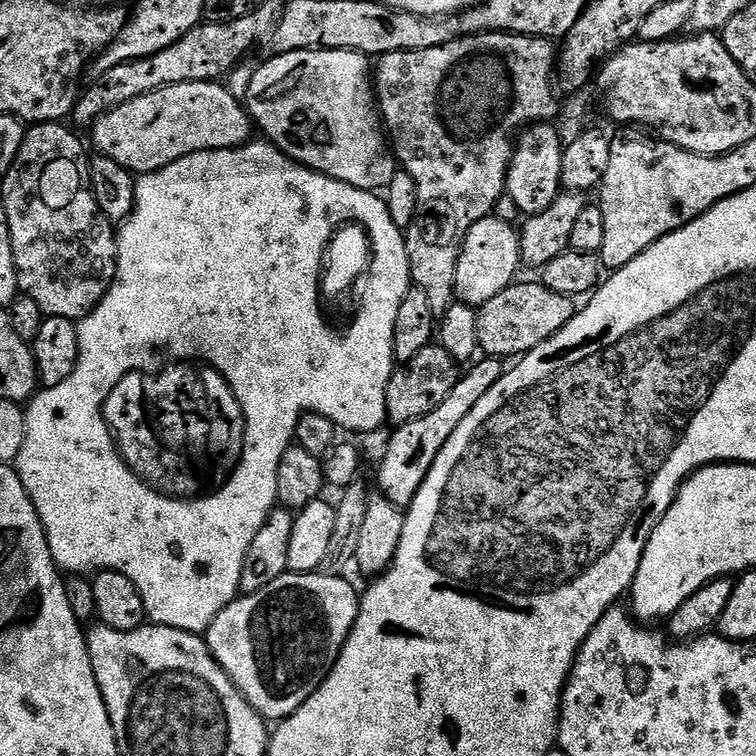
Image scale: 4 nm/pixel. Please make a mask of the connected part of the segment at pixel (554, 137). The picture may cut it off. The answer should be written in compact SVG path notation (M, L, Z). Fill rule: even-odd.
M552 122L529 124L517 136L512 149L512 160L508 164L504 187L525 217L542 214L542 210L551 206L554 198L558 198L562 191L562 154L565 141L560 140L560 132L556 126Z

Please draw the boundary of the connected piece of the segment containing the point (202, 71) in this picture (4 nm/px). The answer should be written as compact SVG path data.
M266 2L262 7L230 23L202 22L172 46L168 46L166 50L159 51L148 59L120 63L114 66L114 70L99 73L98 80L104 84L83 89L82 95L72 108L71 123L77 129L91 130L98 122L98 118L102 118L110 110L125 105L136 97L157 92L158 89L168 85L192 84L194 81L210 82L219 79L220 75L226 73L235 62L240 61L256 44L271 35L278 18L277 9L274 10L271 4Z

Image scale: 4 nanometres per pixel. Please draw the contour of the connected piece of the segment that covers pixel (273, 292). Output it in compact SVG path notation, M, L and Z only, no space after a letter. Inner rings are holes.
M245 142L238 148L211 148L209 152L195 152L162 166L156 172L145 172L137 179L134 210L118 228L116 277L112 279L110 290L102 302L98 302L95 310L76 325L78 362L74 366L74 374L70 374L66 382L58 382L58 386L41 387L27 401L24 414L26 439L22 442L22 454L18 454L14 461L16 473L22 478L22 486L26 486L26 494L38 510L57 568L68 574L126 574L126 578L138 586L138 594L142 594L146 614L152 624L197 634L207 633L216 615L237 599L246 550L250 550L254 534L262 530L262 522L266 522L273 508L277 507L278 462L282 462L282 454L293 447L296 427L305 412L322 414L334 421L337 429L344 431L345 428L348 432L376 432L380 427L385 427L388 419L386 390L394 371L394 318L398 318L398 306L402 306L402 298L406 298L409 288L413 287L405 233L394 226L387 203L377 193L358 190L346 182L338 182L320 172L313 172L311 168L289 160L271 142L252 143ZM198 354L206 354L218 366L218 370L226 374L226 382L230 382L235 403L246 418L246 446L243 457L234 465L234 474L229 475L228 485L222 491L212 492L210 498L178 500L134 478L126 462L118 458L98 415L101 410L100 399L114 382L116 372L128 372L132 368L145 369L146 362L154 362L157 356L177 360L179 356Z

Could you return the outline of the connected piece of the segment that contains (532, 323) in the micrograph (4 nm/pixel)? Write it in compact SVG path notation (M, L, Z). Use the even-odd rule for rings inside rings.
M514 282L502 294L490 298L490 302L479 305L476 317L478 318L478 342L480 352L488 358L519 358L525 352L534 350L542 342L549 340L558 330L566 326L576 317L578 311L573 297L556 294L546 285L533 282L533 284L520 284Z

